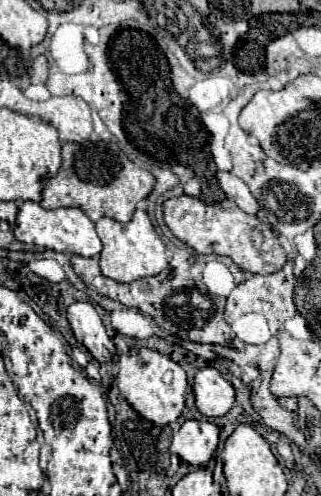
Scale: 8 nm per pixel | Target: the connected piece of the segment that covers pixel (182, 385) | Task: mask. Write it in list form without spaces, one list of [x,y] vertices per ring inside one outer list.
[[[134,349],[120,357],[120,373],[116,377],[116,385],[122,397],[130,403],[130,407],[140,413],[144,419],[164,427],[176,421],[184,409],[186,401],[186,373],[174,363],[168,355],[162,355],[152,349]]]

